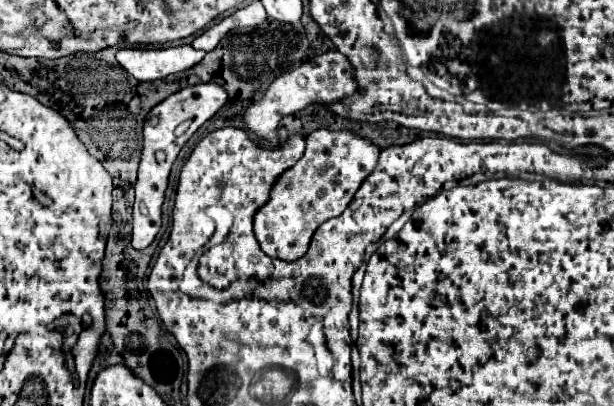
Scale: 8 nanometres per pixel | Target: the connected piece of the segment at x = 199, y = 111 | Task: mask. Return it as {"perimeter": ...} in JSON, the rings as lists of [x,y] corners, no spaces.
{"perimeter":[[[204,83],[172,93],[168,99],[164,99],[150,111],[150,115],[158,115],[160,121],[158,125],[144,125],[144,147],[142,147],[142,161],[138,169],[138,181],[135,184],[134,215],[132,215],[134,249],[146,249],[154,241],[156,233],[160,231],[160,215],[162,215],[160,209],[168,187],[168,175],[180,149],[196,133],[196,129],[202,127],[226,103],[226,99],[228,93],[224,87],[216,83]]]}

